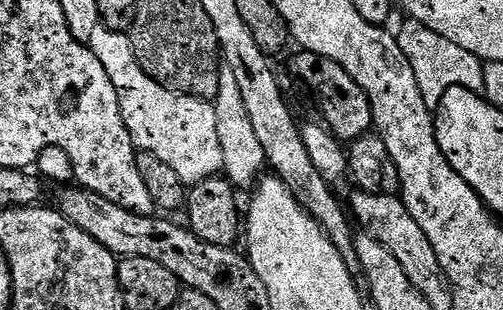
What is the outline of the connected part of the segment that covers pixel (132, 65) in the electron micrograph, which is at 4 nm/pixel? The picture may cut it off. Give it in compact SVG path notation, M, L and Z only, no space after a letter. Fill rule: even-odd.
M99 25L96 33L92 33L92 41L88 46L90 52L96 57L96 61L100 61L100 65L104 65L104 73L108 73L108 81L112 81L112 85L116 89L124 125L138 151L152 153L156 157L160 157L160 161L164 161L164 165L172 165L172 169L176 169L176 177L180 177L180 181L184 185L193 185L205 179L215 178L222 171L222 150L220 149L220 136L216 134L216 113L213 102L187 95L178 95L174 91L164 89L164 85L152 81L152 77L148 77L148 73L144 73L144 69L136 61L129 34L110 31L103 25Z

